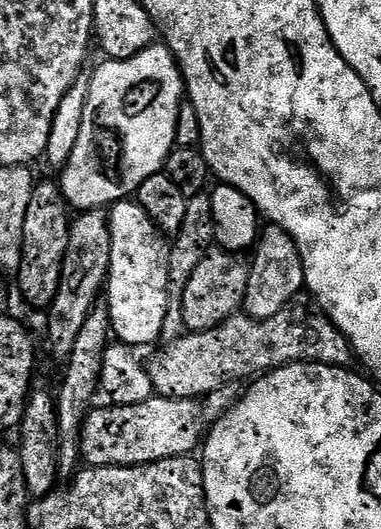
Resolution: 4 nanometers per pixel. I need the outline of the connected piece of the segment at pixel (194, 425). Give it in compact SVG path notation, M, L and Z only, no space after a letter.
M153 396L146 403L132 404L131 406L107 405L107 410L91 409L86 416L85 423L81 430L81 447L80 454L83 459L87 458L91 467L95 466L143 466L149 462L159 462L165 458L184 458L193 455L199 449L200 443L204 438L204 430L202 434L202 410L197 401L189 398L159 398Z

